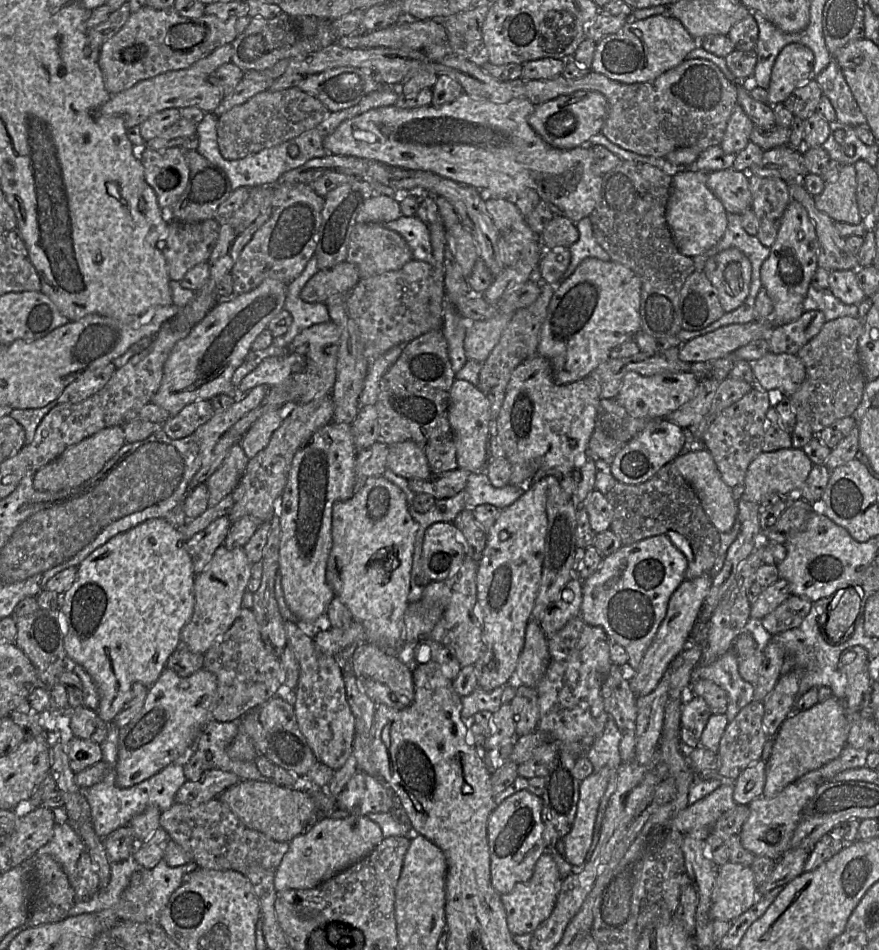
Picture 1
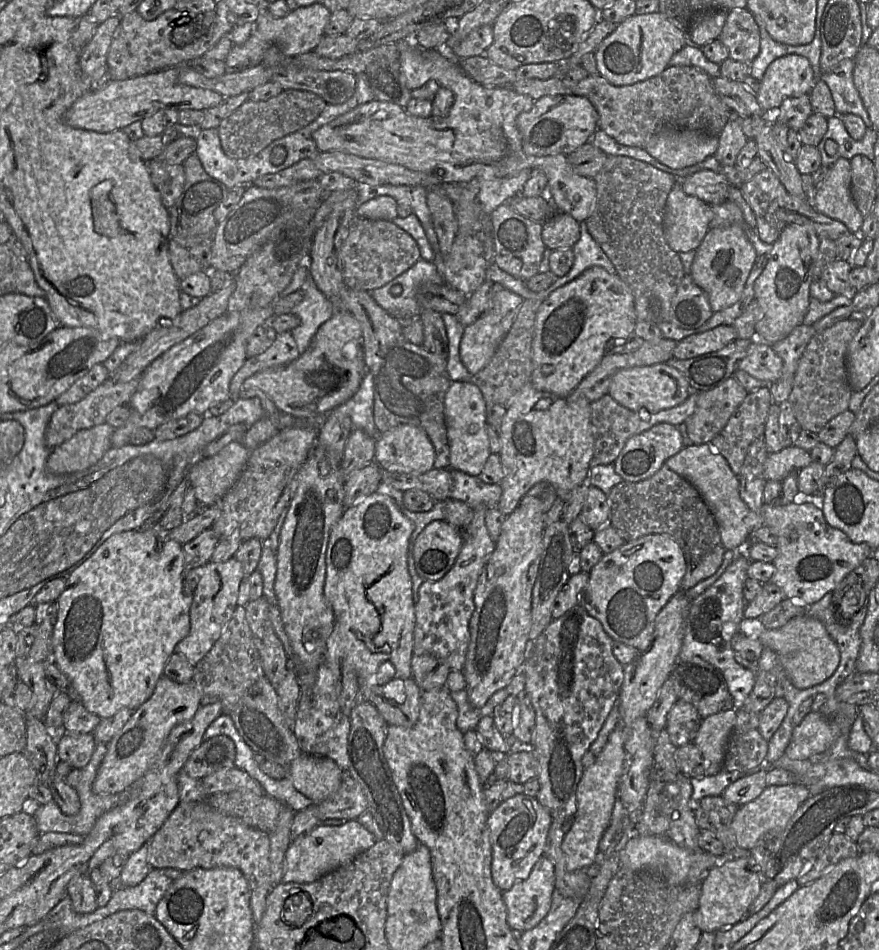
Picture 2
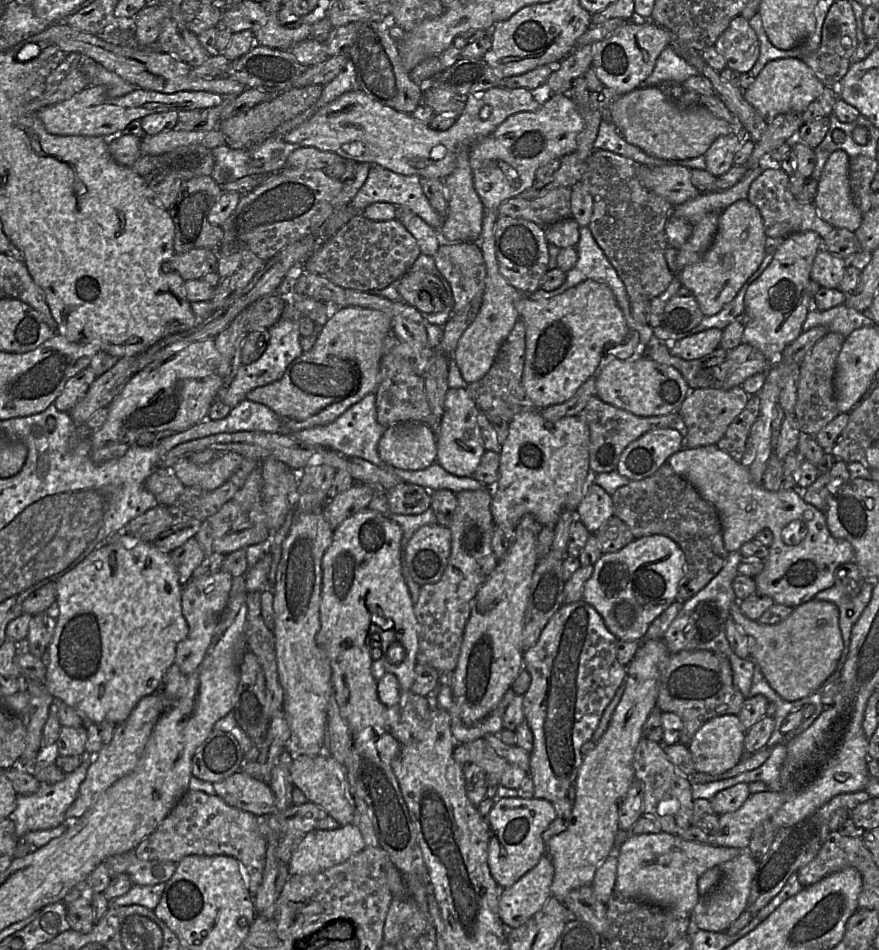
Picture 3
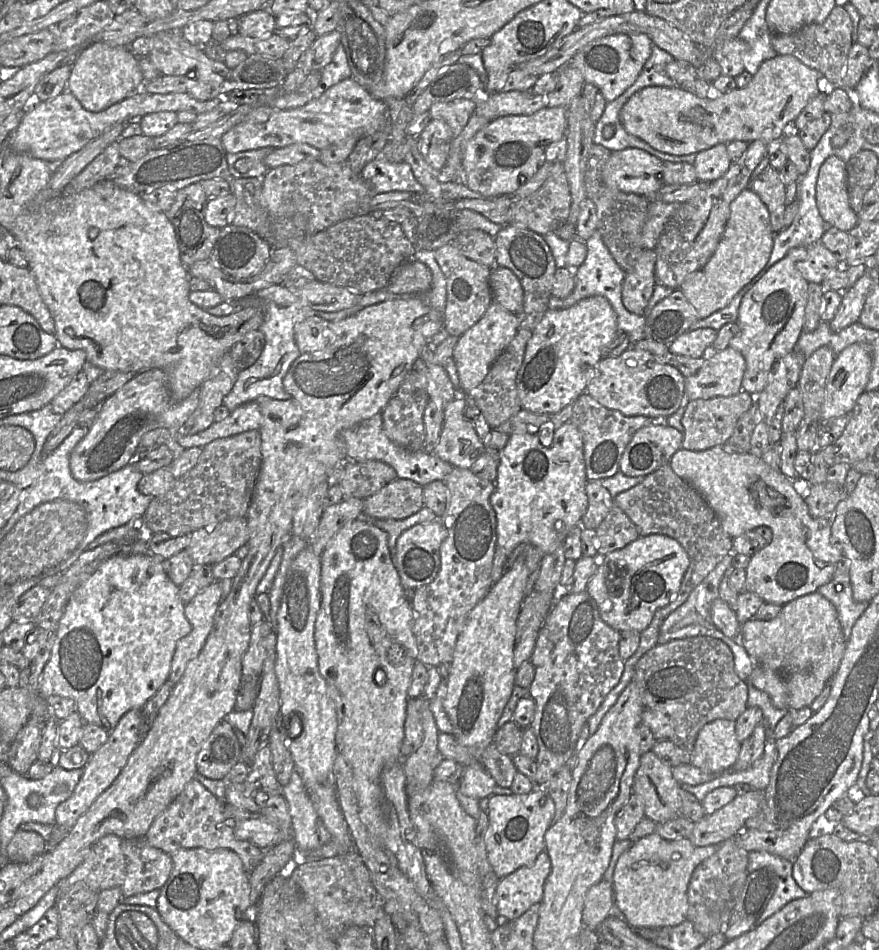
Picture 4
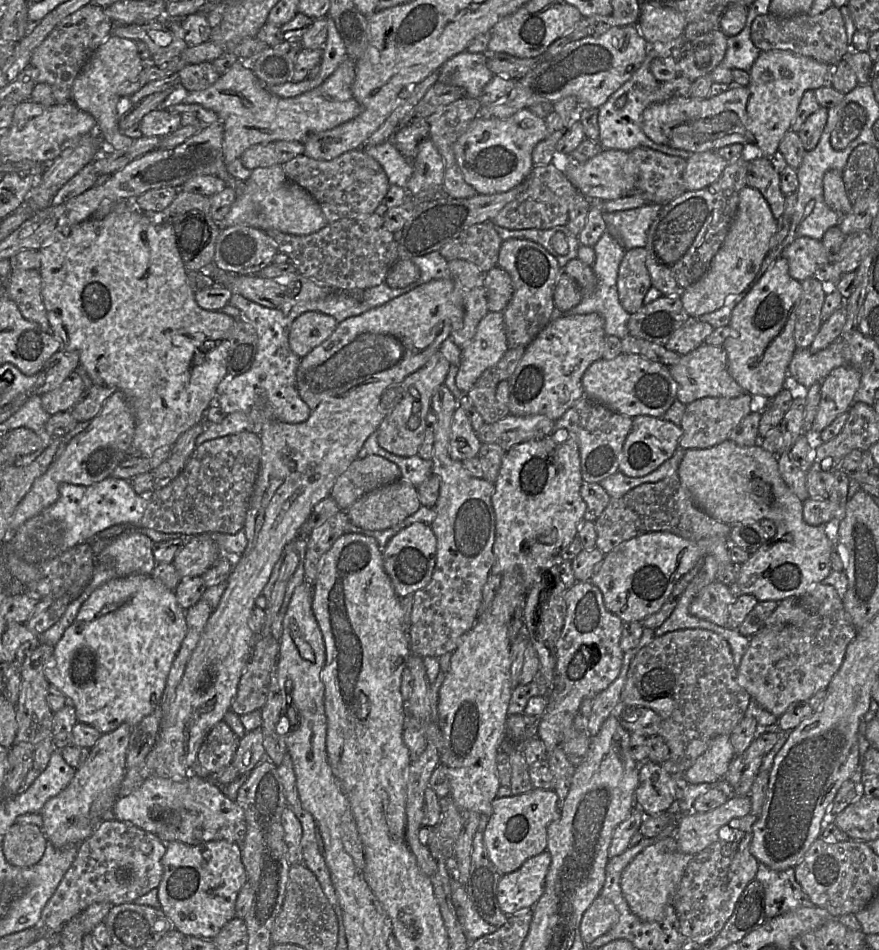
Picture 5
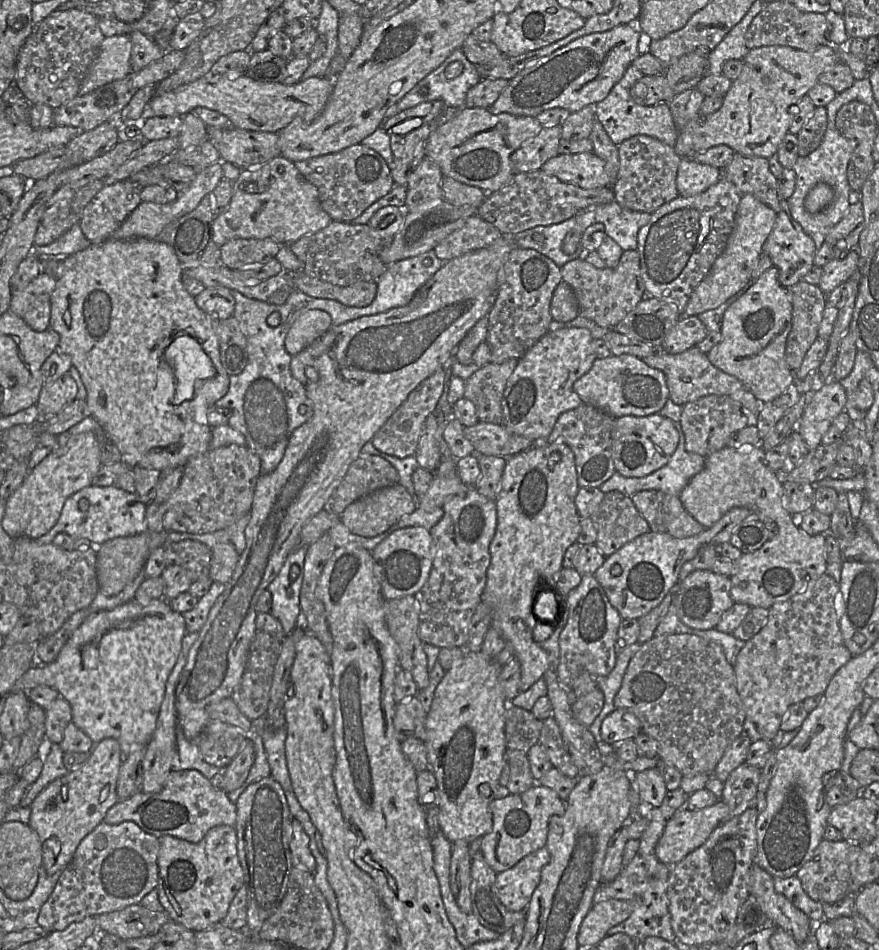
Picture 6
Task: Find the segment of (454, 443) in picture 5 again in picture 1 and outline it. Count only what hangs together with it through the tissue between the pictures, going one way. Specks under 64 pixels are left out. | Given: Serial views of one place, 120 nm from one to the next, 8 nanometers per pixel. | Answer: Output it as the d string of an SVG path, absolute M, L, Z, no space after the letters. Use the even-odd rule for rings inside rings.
M454 379L449 395L448 419L456 445L458 468L469 472L485 471L488 455L490 403L485 393L466 380Z

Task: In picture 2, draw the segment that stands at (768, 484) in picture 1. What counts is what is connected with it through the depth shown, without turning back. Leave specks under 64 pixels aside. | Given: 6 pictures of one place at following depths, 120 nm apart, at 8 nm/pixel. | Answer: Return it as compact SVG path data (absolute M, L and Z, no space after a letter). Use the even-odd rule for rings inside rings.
M791 445L779 452L770 453L764 464L763 476L766 481L782 481L792 472L808 466L813 460L806 450Z

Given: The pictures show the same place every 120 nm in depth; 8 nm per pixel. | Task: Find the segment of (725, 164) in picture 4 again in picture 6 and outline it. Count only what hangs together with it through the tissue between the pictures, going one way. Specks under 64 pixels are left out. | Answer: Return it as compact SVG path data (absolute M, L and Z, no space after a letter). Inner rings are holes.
M682 158L678 167L676 186L680 196L698 195L717 183L722 169L702 164L692 158Z

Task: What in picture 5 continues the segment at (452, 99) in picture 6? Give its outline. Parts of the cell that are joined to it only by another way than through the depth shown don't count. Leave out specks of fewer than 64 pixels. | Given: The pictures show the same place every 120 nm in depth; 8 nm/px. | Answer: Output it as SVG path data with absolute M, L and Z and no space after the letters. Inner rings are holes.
M462 51L439 68L438 82L461 87L466 97L478 98L493 77L486 60L486 53Z

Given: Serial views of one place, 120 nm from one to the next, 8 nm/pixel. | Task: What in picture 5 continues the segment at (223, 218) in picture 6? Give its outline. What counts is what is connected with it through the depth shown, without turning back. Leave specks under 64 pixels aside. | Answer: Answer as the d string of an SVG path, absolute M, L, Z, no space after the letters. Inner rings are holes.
M281 164L258 167L245 181L245 190L236 196L230 211L219 224L220 229L242 225L266 230L278 230L287 234L308 235L327 225L320 205L314 197L297 183L289 180Z

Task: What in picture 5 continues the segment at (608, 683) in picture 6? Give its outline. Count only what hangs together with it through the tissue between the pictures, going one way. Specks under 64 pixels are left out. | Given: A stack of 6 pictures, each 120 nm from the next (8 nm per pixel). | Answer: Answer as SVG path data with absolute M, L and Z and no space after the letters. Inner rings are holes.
M644 628L638 644L631 650L624 652L623 662L618 677L602 692L593 698L593 706L588 720L588 733L596 736L607 718L617 710L622 710L620 696L625 685L630 663L638 651L649 644L653 638L654 630Z

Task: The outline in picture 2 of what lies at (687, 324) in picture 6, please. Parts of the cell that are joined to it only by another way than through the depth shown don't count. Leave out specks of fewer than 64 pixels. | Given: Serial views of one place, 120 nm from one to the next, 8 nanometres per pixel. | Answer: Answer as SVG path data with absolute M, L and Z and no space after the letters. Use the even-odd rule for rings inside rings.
M719 325L678 342L673 351L673 357L681 360L700 357L717 352L736 339L738 339L737 331L733 325Z

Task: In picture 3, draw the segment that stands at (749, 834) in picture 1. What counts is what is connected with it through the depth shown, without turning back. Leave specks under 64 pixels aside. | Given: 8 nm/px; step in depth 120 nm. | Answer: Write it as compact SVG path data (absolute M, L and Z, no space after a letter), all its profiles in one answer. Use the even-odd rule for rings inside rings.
M782 791L751 794L734 812L719 817L719 827L709 835L709 844L748 850L753 832L780 809L785 802Z

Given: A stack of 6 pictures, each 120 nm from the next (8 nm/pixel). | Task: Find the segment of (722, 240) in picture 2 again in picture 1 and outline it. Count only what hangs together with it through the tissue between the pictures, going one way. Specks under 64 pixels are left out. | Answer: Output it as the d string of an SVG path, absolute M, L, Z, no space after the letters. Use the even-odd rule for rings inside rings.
M728 248L710 257L703 269L716 288L725 312L743 304L750 290L752 266L747 256L737 248Z

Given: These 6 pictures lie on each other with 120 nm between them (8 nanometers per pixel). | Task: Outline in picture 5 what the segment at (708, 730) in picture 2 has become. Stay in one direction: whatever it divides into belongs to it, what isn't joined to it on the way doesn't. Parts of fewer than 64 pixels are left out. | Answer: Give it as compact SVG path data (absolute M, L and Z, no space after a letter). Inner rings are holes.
M719 735L710 740L707 750L684 772L690 784L716 783L724 779L735 753L730 735Z

